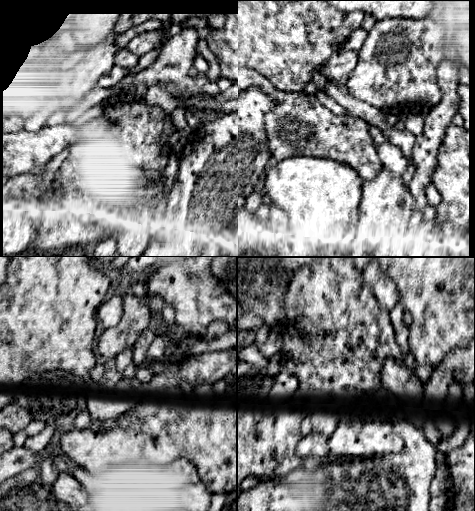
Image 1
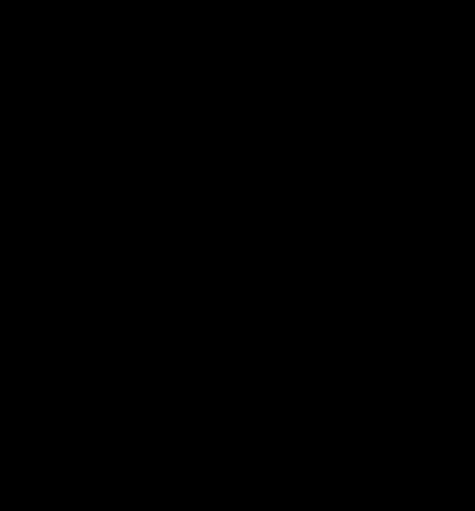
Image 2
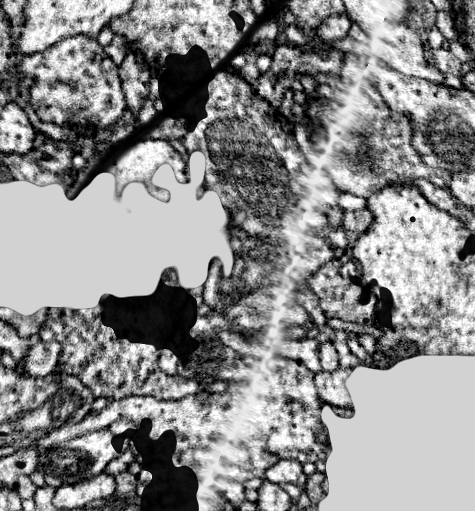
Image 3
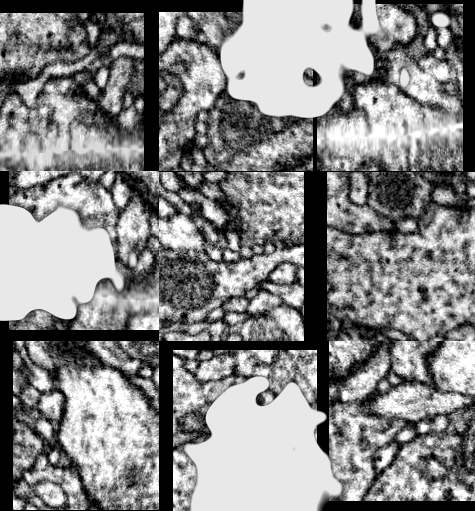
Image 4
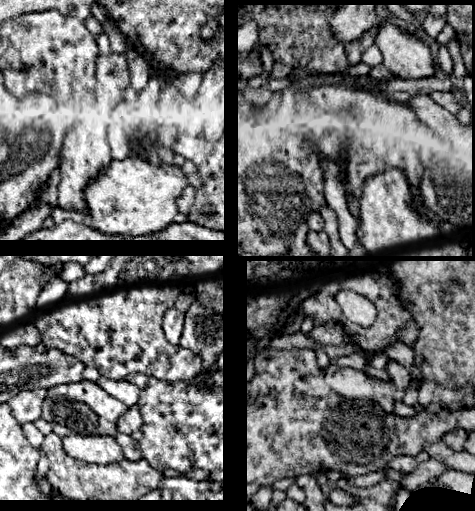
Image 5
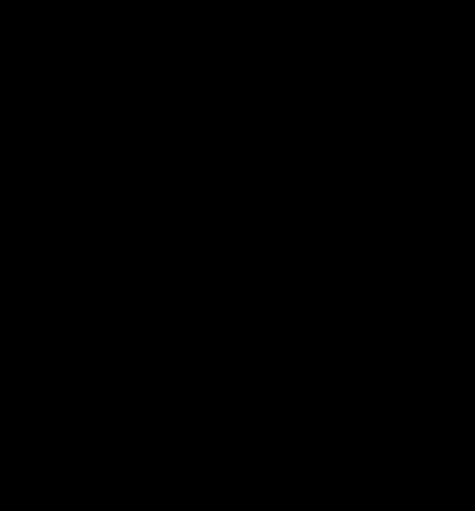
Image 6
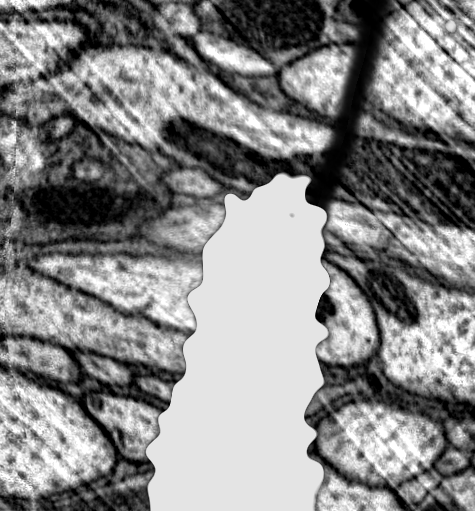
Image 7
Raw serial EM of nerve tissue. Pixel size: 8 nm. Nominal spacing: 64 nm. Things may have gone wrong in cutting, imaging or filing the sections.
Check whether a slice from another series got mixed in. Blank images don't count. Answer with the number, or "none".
7

